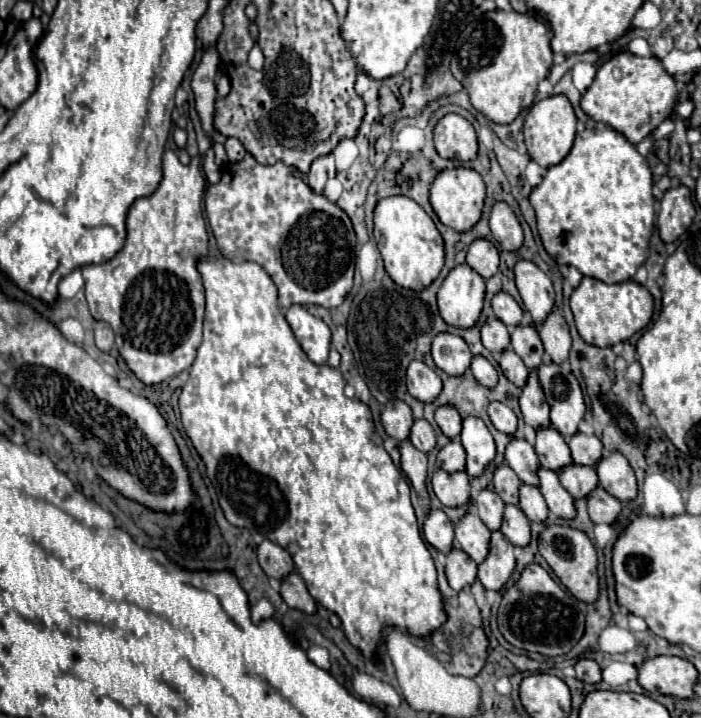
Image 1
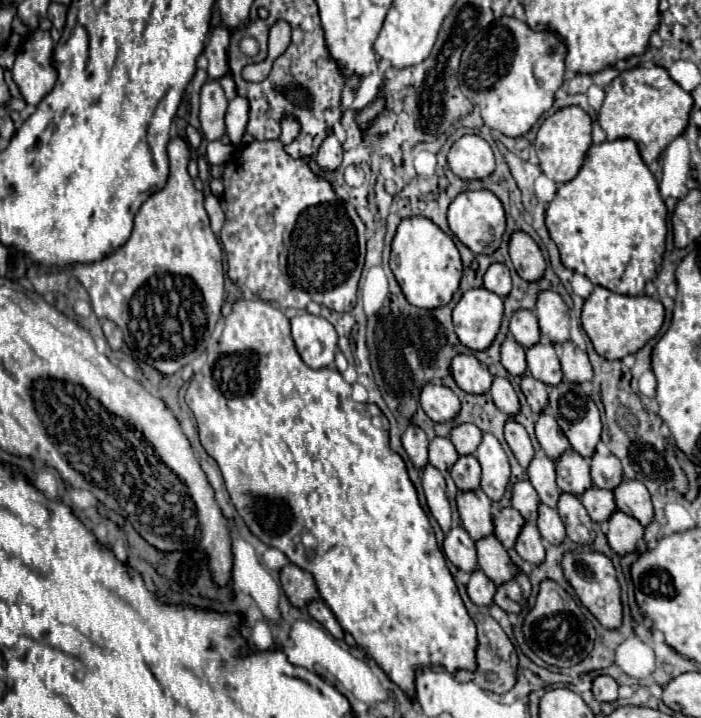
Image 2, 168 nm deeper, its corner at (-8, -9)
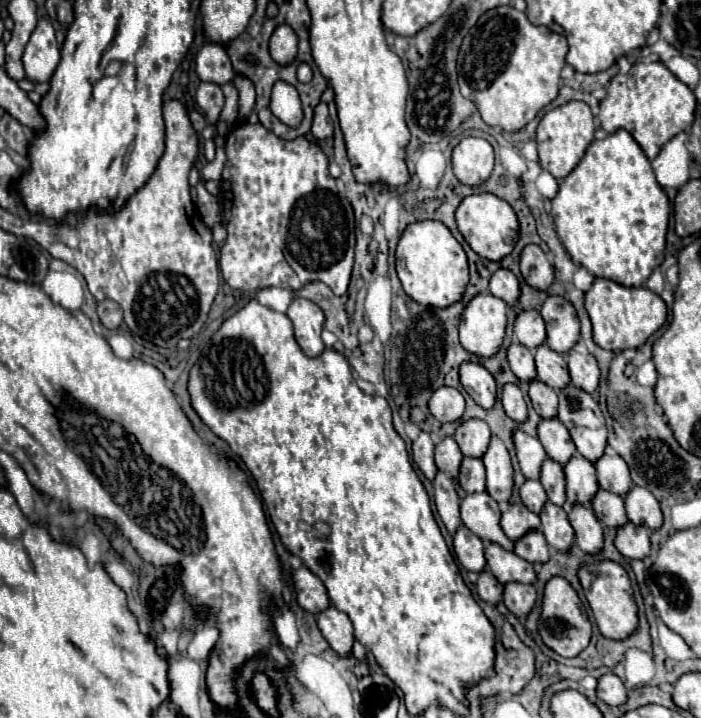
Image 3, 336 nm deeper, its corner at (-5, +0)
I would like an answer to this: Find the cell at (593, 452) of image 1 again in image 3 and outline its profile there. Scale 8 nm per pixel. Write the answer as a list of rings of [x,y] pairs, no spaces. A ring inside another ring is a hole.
[[[604,455],[600,457],[596,463],[596,473],[598,473],[598,483],[602,489],[612,491],[620,497],[624,497],[630,487],[632,487],[632,479],[630,479],[630,471],[626,461],[620,455]]]

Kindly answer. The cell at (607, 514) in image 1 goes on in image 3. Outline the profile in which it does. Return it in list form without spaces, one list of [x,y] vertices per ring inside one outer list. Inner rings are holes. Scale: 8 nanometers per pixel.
[[[626,523],[618,529],[616,547],[626,559],[644,559],[650,555],[650,533],[646,527]]]

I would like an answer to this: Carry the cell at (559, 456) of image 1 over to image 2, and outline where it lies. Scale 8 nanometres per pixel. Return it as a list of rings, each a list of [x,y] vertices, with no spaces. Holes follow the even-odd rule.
[[[571,448],[557,460],[557,486],[563,492],[583,494],[583,488],[591,488],[589,464],[583,456],[573,452]]]

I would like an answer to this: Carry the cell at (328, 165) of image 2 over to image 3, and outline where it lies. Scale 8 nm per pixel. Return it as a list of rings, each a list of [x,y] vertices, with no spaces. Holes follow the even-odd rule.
[[[318,103],[314,107],[314,121],[312,121],[312,133],[316,139],[332,137],[332,123],[328,117],[328,107],[326,103]]]

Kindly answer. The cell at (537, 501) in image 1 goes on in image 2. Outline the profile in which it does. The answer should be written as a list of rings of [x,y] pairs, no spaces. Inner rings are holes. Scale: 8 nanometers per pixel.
[[[539,504],[537,512],[539,512],[537,528],[539,528],[541,536],[551,544],[559,544],[565,538],[565,526],[563,526],[563,520],[557,514],[557,510],[549,508],[547,504]]]

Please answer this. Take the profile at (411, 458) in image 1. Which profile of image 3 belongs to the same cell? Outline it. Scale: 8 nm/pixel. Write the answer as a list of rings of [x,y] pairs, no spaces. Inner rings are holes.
[[[438,471],[434,479],[434,501],[436,509],[448,529],[450,535],[456,533],[456,529],[462,525],[460,519],[460,497],[454,489],[454,483],[450,477],[446,477],[442,471]]]

